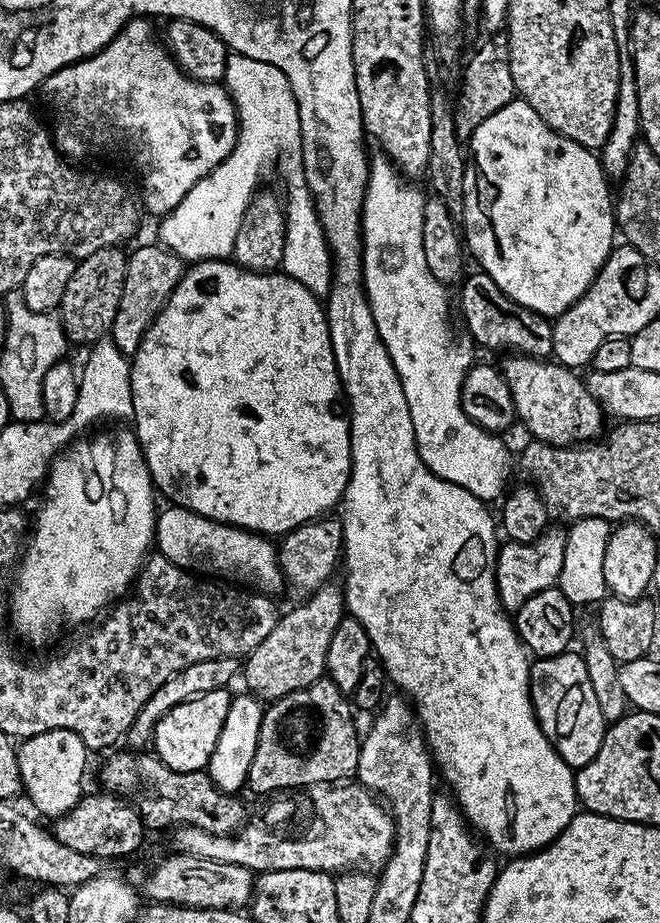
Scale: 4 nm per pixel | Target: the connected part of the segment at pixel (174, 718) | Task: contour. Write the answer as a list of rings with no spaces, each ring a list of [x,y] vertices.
[[[219,688],[174,706],[156,724],[151,743],[154,755],[170,766],[170,770],[198,772],[207,769],[210,754],[214,754],[214,746],[218,742],[218,734],[222,734],[222,722],[226,722],[226,710],[232,697],[233,693],[228,688]]]

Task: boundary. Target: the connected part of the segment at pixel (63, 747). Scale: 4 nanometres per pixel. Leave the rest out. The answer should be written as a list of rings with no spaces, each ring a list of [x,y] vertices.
[[[50,730],[43,732],[37,736],[27,737],[19,745],[16,757],[18,758],[18,770],[20,771],[20,782],[23,791],[28,792],[28,796],[32,799],[32,804],[47,818],[55,818],[57,816],[65,816],[70,809],[80,801],[82,789],[80,783],[84,780],[84,767],[88,764],[88,756],[90,749],[82,742],[82,738],[78,738],[78,734],[74,734],[70,730]]]

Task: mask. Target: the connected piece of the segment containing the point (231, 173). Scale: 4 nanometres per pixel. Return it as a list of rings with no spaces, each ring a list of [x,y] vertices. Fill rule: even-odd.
[[[232,54],[229,55],[226,62],[226,74],[222,84],[227,88],[228,95],[232,97],[232,104],[236,108],[238,121],[236,148],[215,170],[206,174],[206,178],[202,178],[194,186],[190,186],[190,190],[182,198],[182,202],[178,202],[178,206],[174,206],[174,210],[159,221],[159,224],[161,223],[159,243],[163,247],[169,248],[185,262],[225,259],[234,246],[238,226],[242,226],[246,206],[250,206],[253,196],[261,187],[260,179],[270,175],[272,168],[276,168],[281,182],[288,187],[288,200],[286,196],[283,201],[284,262],[282,271],[285,276],[302,282],[302,286],[306,286],[306,290],[310,290],[315,296],[327,297],[328,289],[332,286],[332,253],[328,251],[328,244],[324,241],[324,231],[304,177],[300,119],[296,99],[290,90],[290,82],[286,78],[286,74],[282,74],[282,70],[278,70],[278,66],[270,66],[270,62],[258,62],[255,58]]]

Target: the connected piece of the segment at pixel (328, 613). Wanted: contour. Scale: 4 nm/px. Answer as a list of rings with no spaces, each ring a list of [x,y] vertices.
[[[329,582],[307,597],[305,604],[285,611],[263,642],[258,642],[242,664],[242,676],[248,679],[247,691],[264,702],[281,700],[294,690],[318,682],[326,672],[326,650],[334,630],[345,619],[344,594]]]

